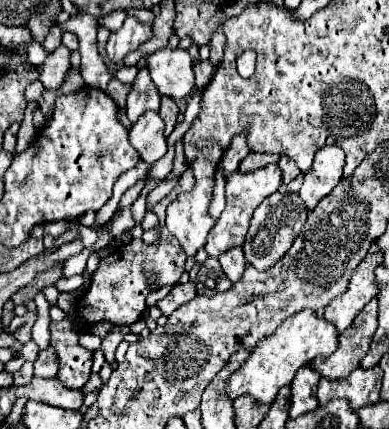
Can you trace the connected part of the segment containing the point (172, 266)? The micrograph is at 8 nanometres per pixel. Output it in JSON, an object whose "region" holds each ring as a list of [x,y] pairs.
{"region":[[[188,168],[182,174],[178,188],[174,188],[174,192],[168,198],[162,198],[156,204],[156,208],[152,208],[152,212],[158,216],[159,224],[162,224],[162,238],[160,238],[158,246],[154,246],[154,244],[146,246],[146,242],[142,242],[140,238],[134,238],[132,242],[124,244],[124,248],[118,248],[108,258],[100,260],[98,270],[92,276],[88,292],[76,304],[76,308],[80,308],[80,326],[102,322],[102,320],[108,320],[112,324],[134,324],[136,320],[140,320],[144,316],[146,296],[150,292],[154,292],[162,286],[168,286],[168,284],[176,286],[180,282],[180,276],[184,272],[186,254],[182,252],[178,240],[166,228],[166,206],[180,192],[186,192],[192,188],[194,188],[194,174]]]}

